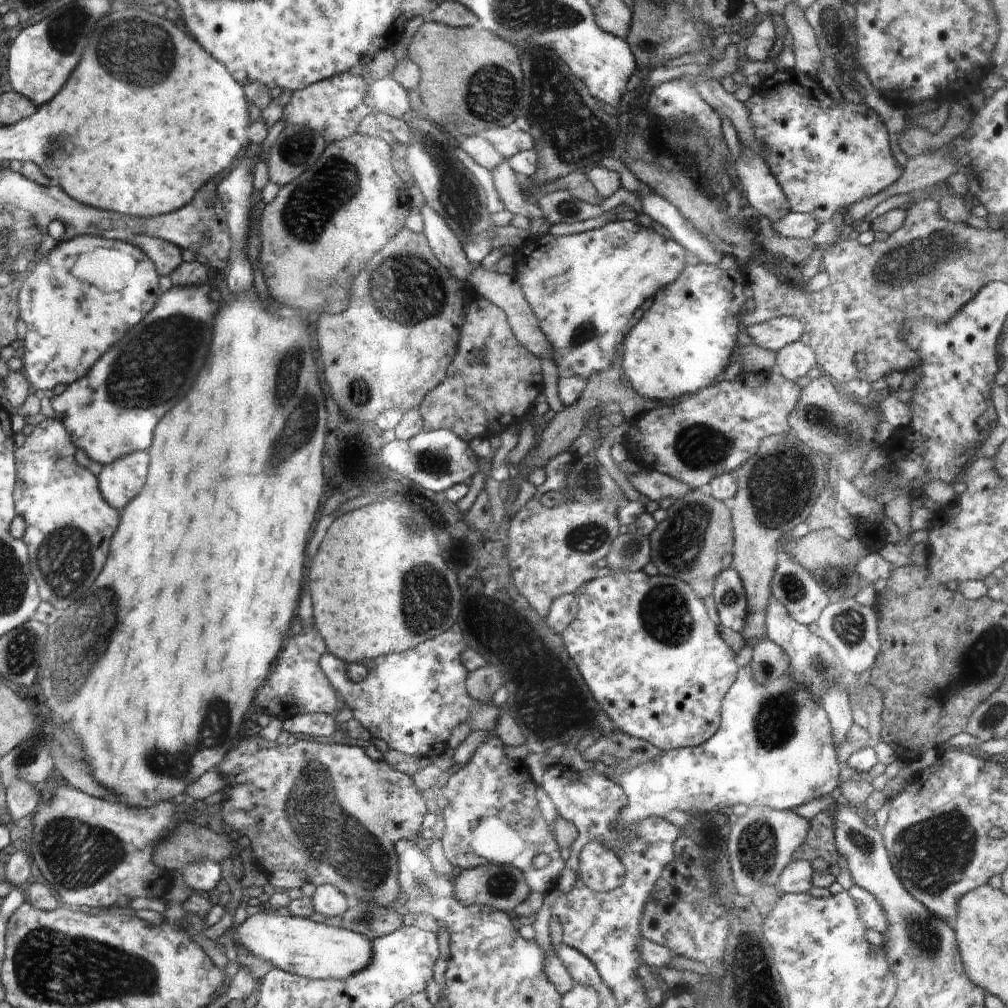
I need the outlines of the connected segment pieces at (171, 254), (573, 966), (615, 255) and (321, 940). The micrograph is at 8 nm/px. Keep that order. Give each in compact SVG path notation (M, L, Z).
M139 235L129 237L129 241L150 256L151 261L156 265L156 272L158 272L160 277L169 275L183 262L181 256L183 249L166 240Z
M560 944L556 947L558 958L570 972L573 980L584 986L595 987L602 982L592 961L575 948Z
M622 215L615 221L608 222L600 228L571 235L555 237L554 235L550 235L547 231L538 230L535 234L526 239L522 246L516 249L513 257L515 262L513 277L520 285L520 288L524 293L524 298L526 298L532 312L534 312L534 316L536 321L539 323L540 330L544 332L546 340L550 342L552 358L556 360L555 365L561 373L571 373L579 377L584 377L585 379L591 377L594 373L606 370L608 366L612 366L612 360L614 360L614 356L617 354L616 350L618 350L620 342L625 340L625 337L631 330L629 322L636 308L638 308L644 300L655 295L658 290L663 289L671 282L674 282L680 276L684 266L688 264L688 262L683 260L685 257L683 246L678 245L672 237L668 239L666 236L656 233L656 231L654 231L647 222L642 222L632 215Z
M268 910L266 913L259 912L246 918L243 923L232 925L228 930L234 931L232 935L236 946L242 946L248 950L252 956L262 958L270 962L274 967L311 979L342 979L360 972L370 962L372 962L373 948L372 941L364 938L357 932L342 928L326 925L326 923L316 923L309 918L296 916L282 916L279 913Z

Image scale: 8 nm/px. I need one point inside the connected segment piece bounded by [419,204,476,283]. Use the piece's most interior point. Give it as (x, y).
(447, 247)

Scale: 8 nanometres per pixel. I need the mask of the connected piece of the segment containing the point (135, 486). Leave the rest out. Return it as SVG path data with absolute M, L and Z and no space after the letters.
M146 451L130 453L112 464L103 465L98 474L100 490L116 510L123 509L142 490L148 473Z

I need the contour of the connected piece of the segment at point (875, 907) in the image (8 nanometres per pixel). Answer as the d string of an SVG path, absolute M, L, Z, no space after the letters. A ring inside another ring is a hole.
M858 885L850 886L847 892L850 894L850 898L856 902L856 908L860 910L860 918L862 918L865 926L868 926L874 932L886 933L888 918L882 910L880 902L870 892L866 892L864 888L860 888Z

